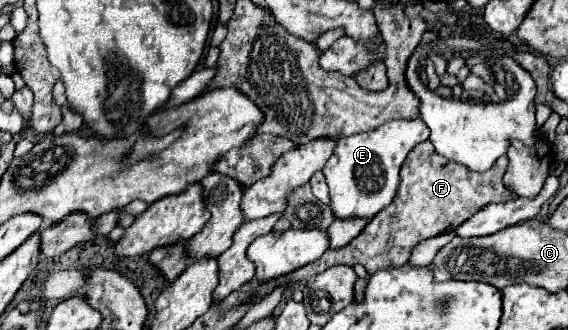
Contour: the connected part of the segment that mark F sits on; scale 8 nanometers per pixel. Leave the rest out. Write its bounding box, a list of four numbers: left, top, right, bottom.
[222,141,518,309]

